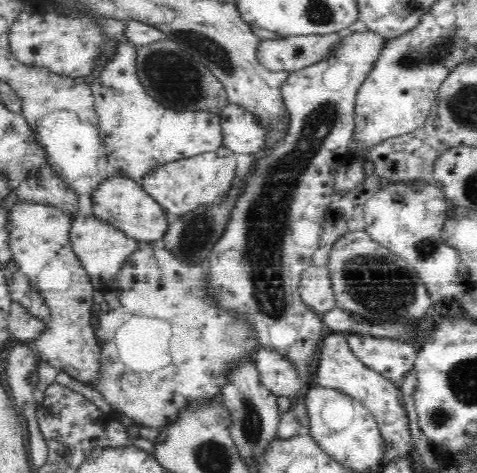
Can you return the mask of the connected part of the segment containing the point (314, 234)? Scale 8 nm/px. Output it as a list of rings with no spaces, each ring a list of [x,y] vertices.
[[[363,32],[345,40],[342,48],[329,61],[308,66],[297,73],[290,73],[282,84],[282,99],[290,114],[290,125],[278,148],[258,166],[257,174],[249,189],[242,194],[234,208],[233,221],[219,244],[213,250],[210,280],[219,292],[223,307],[246,314],[258,331],[260,348],[273,349],[292,365],[301,386],[315,385],[311,360],[323,346],[323,319],[311,311],[301,299],[299,283],[301,274],[312,266],[312,259],[319,247],[326,222],[326,212],[332,203],[337,180],[337,169],[347,158],[347,144],[354,130],[356,94],[369,74],[375,57],[385,44],[379,36]]]

